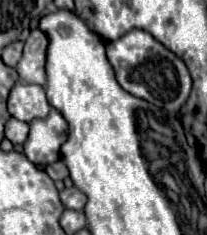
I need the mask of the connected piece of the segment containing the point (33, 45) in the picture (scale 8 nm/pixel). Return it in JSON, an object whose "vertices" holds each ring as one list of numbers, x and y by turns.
{"vertices":[[31,30,29,38,25,40,23,56,17,64,17,74,21,82,29,84,45,84,45,48,47,40,41,30]]}

